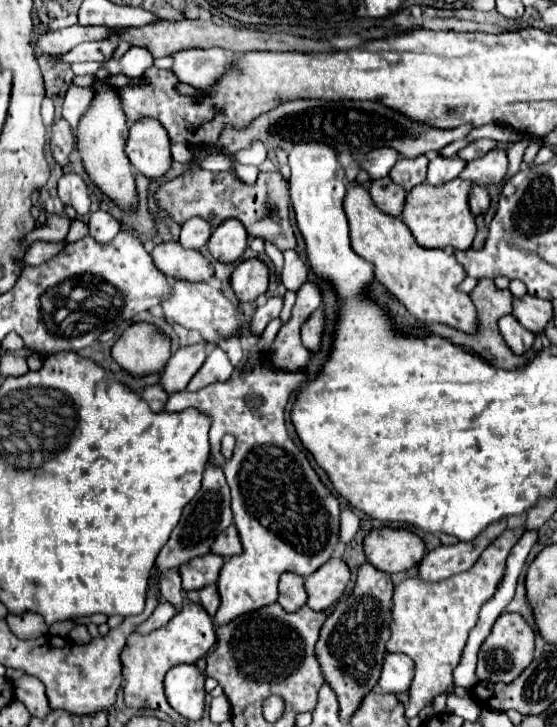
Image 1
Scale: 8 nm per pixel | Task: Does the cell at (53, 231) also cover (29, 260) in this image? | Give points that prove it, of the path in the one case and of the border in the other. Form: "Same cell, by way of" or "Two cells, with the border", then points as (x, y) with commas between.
Two cells, with the border (27, 249), (30, 246), (32, 246), (34, 242), (64, 241)

